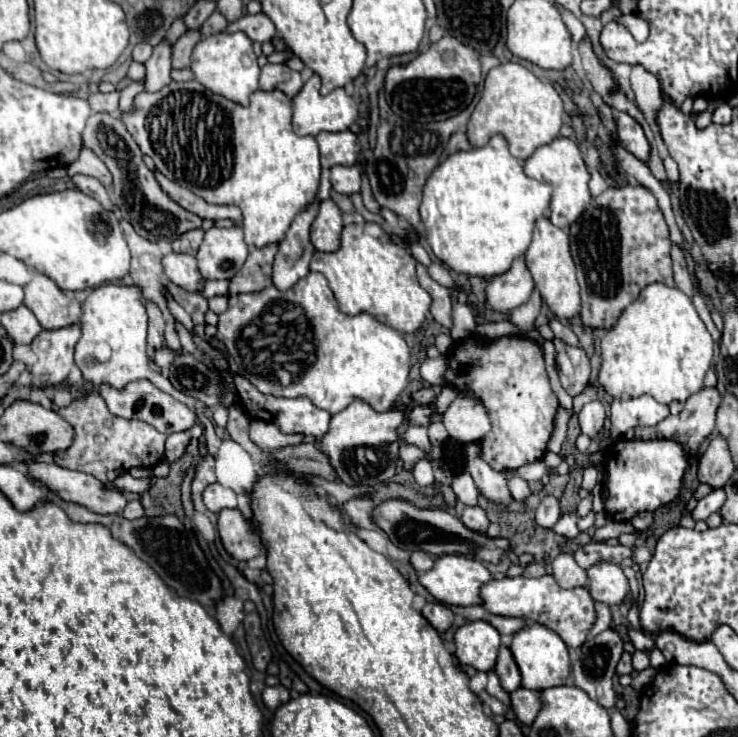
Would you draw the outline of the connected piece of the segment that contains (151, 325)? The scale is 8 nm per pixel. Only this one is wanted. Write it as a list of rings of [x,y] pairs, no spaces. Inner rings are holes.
[[[146,301],[146,313],[148,313],[148,345],[154,347],[154,349],[160,349],[164,345],[164,319],[162,319],[162,313],[150,301]]]

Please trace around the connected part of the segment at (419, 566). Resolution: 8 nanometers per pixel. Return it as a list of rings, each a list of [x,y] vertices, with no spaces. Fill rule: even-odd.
[[[414,551],[410,555],[410,565],[418,571],[418,573],[424,573],[428,571],[432,565],[434,565],[434,559],[430,555],[426,555],[424,551]]]

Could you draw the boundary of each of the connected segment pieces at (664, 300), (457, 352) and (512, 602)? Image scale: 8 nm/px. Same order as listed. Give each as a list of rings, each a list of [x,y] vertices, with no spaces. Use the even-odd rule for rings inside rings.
[[[652,283],[622,313],[618,323],[602,337],[602,367],[598,373],[598,383],[614,399],[630,399],[646,393],[664,405],[670,405],[672,401],[684,403],[692,393],[702,389],[704,375],[712,365],[712,351],[714,341],[698,317],[692,299],[676,287]]]
[[[468,335],[462,341],[458,339],[452,343],[446,359],[448,385],[456,391],[472,393],[472,397],[488,411],[492,427],[478,443],[482,459],[494,471],[518,469],[526,463],[540,461],[552,437],[554,415],[558,411],[558,399],[550,389],[544,369],[542,347],[534,339],[520,335],[506,335],[498,339]]]
[[[552,575],[528,579],[528,577],[514,577],[514,579],[494,579],[494,583],[486,583],[482,587],[482,607],[494,615],[504,617],[520,617],[528,621],[536,621],[552,631],[556,631],[568,647],[580,647],[596,621],[594,601],[590,593],[582,587],[576,589],[562,589]]]

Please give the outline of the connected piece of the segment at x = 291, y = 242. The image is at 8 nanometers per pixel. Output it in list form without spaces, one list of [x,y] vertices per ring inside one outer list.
[[[318,201],[312,203],[306,211],[302,211],[294,223],[290,225],[284,241],[278,245],[278,255],[274,257],[272,267],[272,283],[280,291],[290,289],[298,279],[310,273],[308,265],[312,253],[316,251],[310,243],[310,225],[318,213]]]

